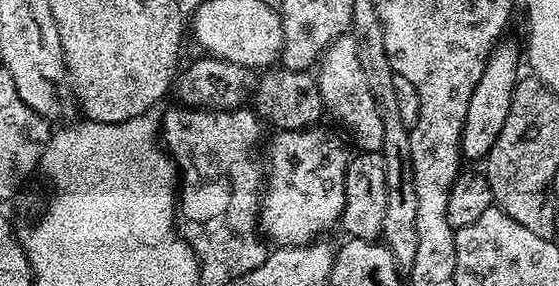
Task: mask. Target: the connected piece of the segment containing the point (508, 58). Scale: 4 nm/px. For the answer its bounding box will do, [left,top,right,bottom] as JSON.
[461,42,523,161]

